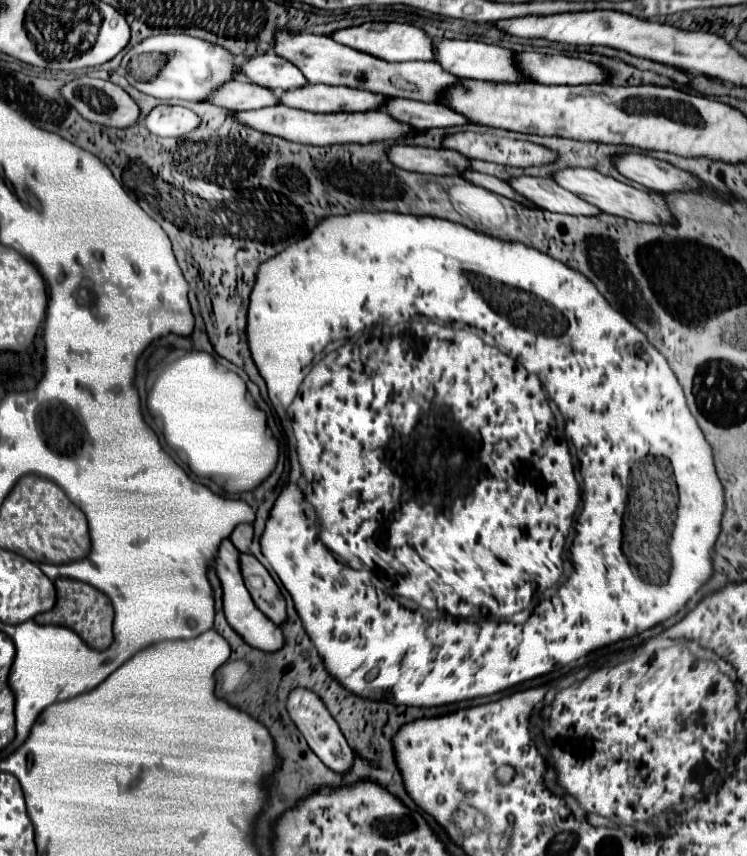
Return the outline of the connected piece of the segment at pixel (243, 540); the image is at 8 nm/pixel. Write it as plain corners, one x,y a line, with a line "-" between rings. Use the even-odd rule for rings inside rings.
236,530
230,540
238,546
240,552
250,552
250,544
252,544
252,538
250,538
250,530

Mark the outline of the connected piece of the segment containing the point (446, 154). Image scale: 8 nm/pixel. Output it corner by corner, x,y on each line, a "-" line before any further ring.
392,146
390,160
402,168
436,176
460,176
470,170
470,158
450,148
420,148
420,146

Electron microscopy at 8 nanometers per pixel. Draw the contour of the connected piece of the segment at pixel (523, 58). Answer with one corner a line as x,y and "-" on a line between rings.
522,52
518,60
522,72
540,84
606,84
602,74
604,68
596,68
596,64
588,64
588,60
538,52

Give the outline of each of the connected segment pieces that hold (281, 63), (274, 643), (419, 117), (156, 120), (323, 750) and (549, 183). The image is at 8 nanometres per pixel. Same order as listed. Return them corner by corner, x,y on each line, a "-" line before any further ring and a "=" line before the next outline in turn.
262,54
246,64
240,64
240,74
274,92
302,88
308,82
292,62
278,54
=
224,540
220,544
220,552
216,558
216,572
222,582
222,590
224,590
224,614
226,614
228,624
232,624
234,632
240,634
244,642
248,642
250,646
254,646
262,652
276,652
278,648
282,648
284,646
282,630
254,606
254,602
244,586
242,574
240,574
240,552
234,548
234,544
230,540
=
388,100
386,112
390,112
396,120
408,122
416,128
428,130
428,128
452,128
452,126
466,126
470,124
466,116
460,116
458,112
452,112
444,104
428,104
428,102
416,102
416,100
=
162,104
162,106
156,106
146,116
144,122
146,122
146,128
156,136
178,138
178,136
186,136
188,132
198,128
200,116
188,108
182,108
182,106
=
296,688
296,690
292,690
286,708
288,708
288,712
290,712
290,718
296,722
298,730
304,734
308,746
314,750
314,754
316,754
330,770
334,770
334,772
338,772
338,774
346,774
346,772
352,768
352,764
354,764
354,752
352,752
352,748
348,746
346,738
342,736
342,732
340,732
336,720
334,720
334,718
330,716
330,712
324,708
322,700
320,700
316,694
312,694
310,690
=
520,176
508,180
510,186
528,196
528,200
534,200
540,208
560,212
560,214
572,214
572,216
598,216
602,214
600,208
588,204
580,196
568,192
566,188
560,188
554,180
550,178
530,178
530,176

